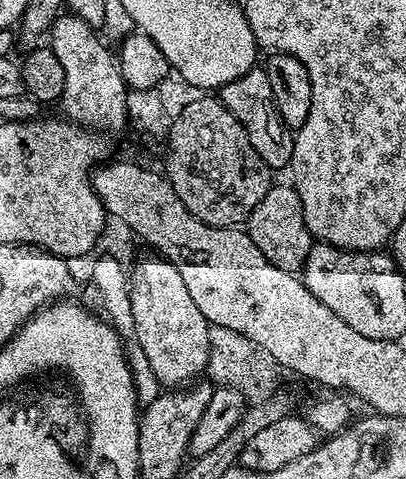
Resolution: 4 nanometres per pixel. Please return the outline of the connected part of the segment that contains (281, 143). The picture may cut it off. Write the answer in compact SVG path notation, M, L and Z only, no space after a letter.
M255 65L243 77L220 88L219 98L224 107L231 109L231 113L235 113L235 117L239 117L239 125L243 125L243 129L247 129L247 133L251 137L251 145L255 145L255 153L259 153L259 157L263 157L263 161L268 167L271 169L288 168L292 164L295 135L281 120L277 103L271 93L271 80L267 78L264 69Z

